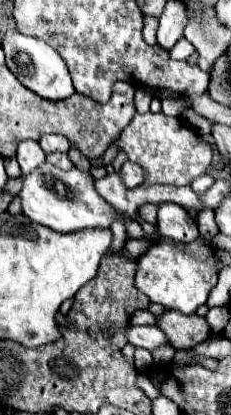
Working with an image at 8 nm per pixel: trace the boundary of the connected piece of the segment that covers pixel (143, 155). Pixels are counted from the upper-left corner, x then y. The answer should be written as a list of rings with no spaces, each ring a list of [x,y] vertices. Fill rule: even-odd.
[[[163,113],[135,115],[131,123],[119,135],[119,147],[127,153],[131,162],[139,163],[147,171],[145,185],[189,185],[195,177],[205,173],[213,161],[213,149],[193,129],[187,127],[179,117],[167,117]]]

